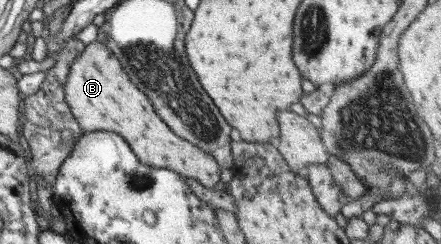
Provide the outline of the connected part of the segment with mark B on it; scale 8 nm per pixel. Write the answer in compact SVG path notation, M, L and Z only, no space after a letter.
M93 40L83 46L82 53L70 64L63 90L70 113L84 132L106 131L118 135L126 141L142 165L174 170L183 178L194 179L207 188L219 187L218 162L202 149L178 138L163 123L149 99L129 81L104 43Z

